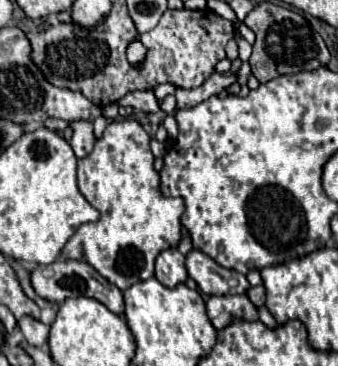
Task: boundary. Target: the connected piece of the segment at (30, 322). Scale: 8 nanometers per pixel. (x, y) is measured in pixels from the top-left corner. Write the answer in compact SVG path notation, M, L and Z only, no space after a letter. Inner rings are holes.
M24 316L18 320L18 326L26 338L26 342L30 346L42 346L46 340L48 340L48 332L50 332L50 324L44 324L36 318L30 318L30 316Z

